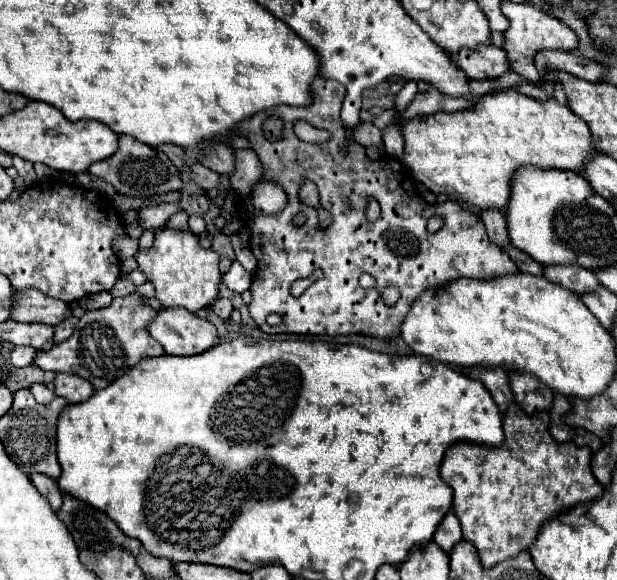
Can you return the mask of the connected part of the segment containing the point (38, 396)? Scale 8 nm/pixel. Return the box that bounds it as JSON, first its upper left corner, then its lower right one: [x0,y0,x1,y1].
[29,384,55,404]

